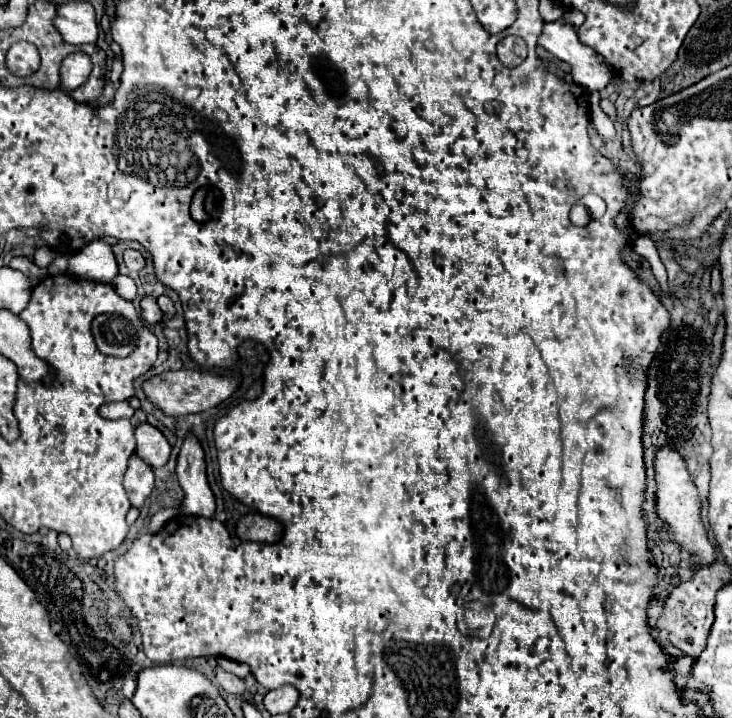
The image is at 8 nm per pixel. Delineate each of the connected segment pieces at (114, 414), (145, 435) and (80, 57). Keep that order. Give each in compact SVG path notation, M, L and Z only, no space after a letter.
M117 401L117 403L107 403L99 409L99 415L105 419L123 419L123 417L133 417L133 407L129 405L129 401Z
M139 423L135 427L135 441L137 441L135 455L143 459L147 465L151 465L153 469L163 467L169 461L171 445L167 443L165 435L157 427L149 423Z
M75 52L68 55L61 63L60 77L62 82L73 82L75 87L81 87L91 73L91 59L85 53Z

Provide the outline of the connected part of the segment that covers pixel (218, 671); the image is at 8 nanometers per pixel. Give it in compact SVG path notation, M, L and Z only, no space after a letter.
M213 667L213 679L215 679L215 683L217 683L221 689L225 689L227 693L237 693L237 695L241 695L241 693L245 691L243 679L239 679L237 675L233 675L233 673L229 673L229 671L221 669L221 667Z

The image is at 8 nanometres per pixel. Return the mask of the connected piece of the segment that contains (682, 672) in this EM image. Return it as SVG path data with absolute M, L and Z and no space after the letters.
M683 655L683 657L673 657L673 663L675 663L675 665L673 665L673 669L677 671L677 685L681 685L683 689L687 689L693 659L691 659L689 655Z

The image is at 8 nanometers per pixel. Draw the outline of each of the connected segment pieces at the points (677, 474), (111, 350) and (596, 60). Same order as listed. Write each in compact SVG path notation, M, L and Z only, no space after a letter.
M659 449L659 455L655 459L655 471L657 471L657 513L669 525L671 533L675 535L675 541L685 551L691 553L691 559L695 559L699 565L713 563L715 551L713 551L713 545L709 543L707 533L703 529L703 523L699 517L697 489L687 473L683 457L673 449Z
M115 313L97 315L93 319L93 337L101 353L127 357L137 347L137 331L129 319Z
M565 19L545 23L539 45L557 59L569 63L573 81L587 91L601 91L613 79L609 65L605 65L599 53L579 41L575 27Z

